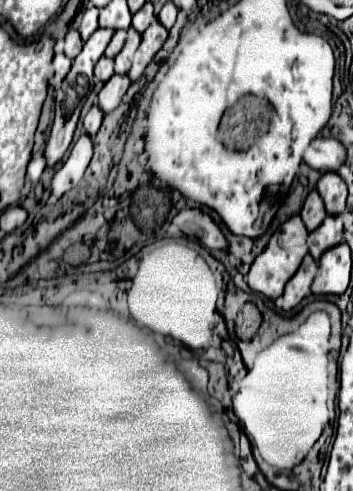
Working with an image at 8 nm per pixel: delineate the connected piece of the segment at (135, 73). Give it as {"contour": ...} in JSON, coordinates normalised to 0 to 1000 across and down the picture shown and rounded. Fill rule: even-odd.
{"contour":[[[433,43],[433,51],[422,51],[422,59],[405,67],[405,84],[377,116],[377,136],[365,145],[365,161],[377,169],[411,149],[411,136],[433,124],[439,108],[462,96],[467,84],[473,84],[473,59],[450,43]]]}

